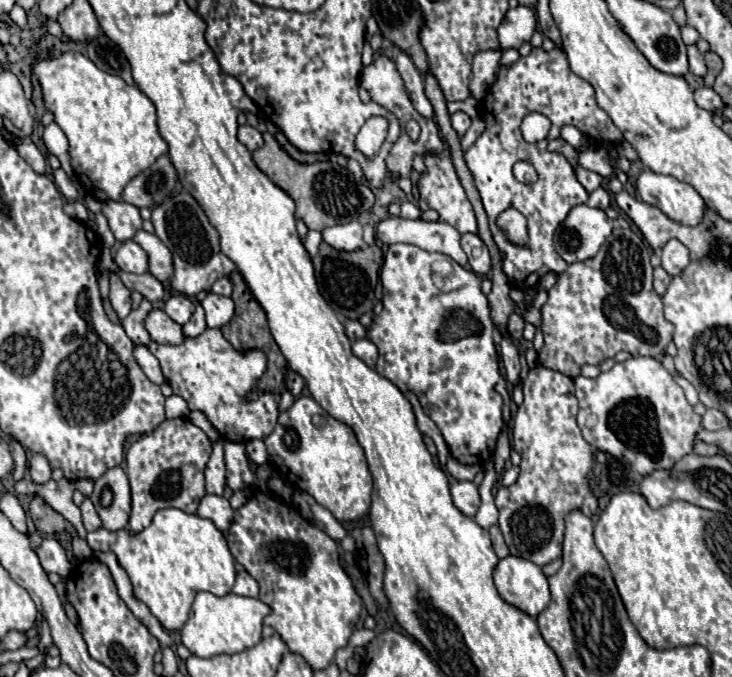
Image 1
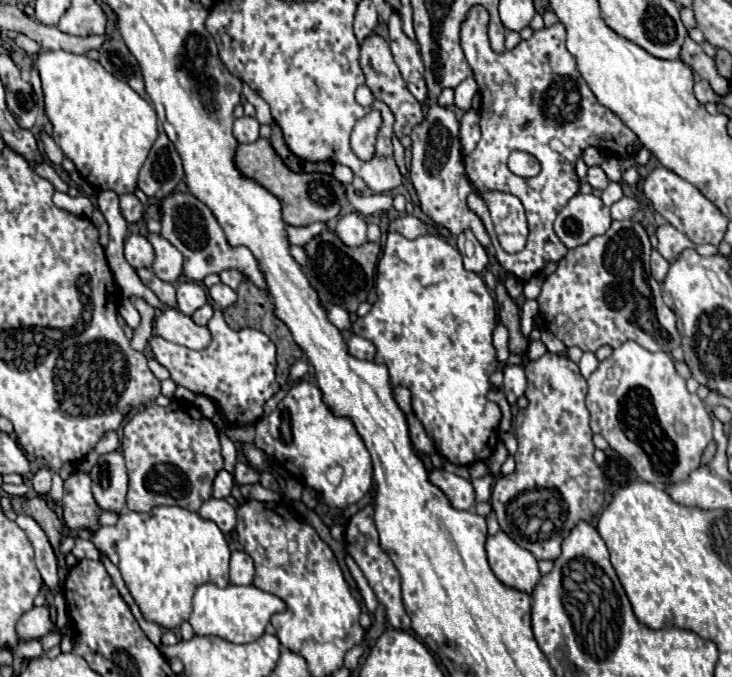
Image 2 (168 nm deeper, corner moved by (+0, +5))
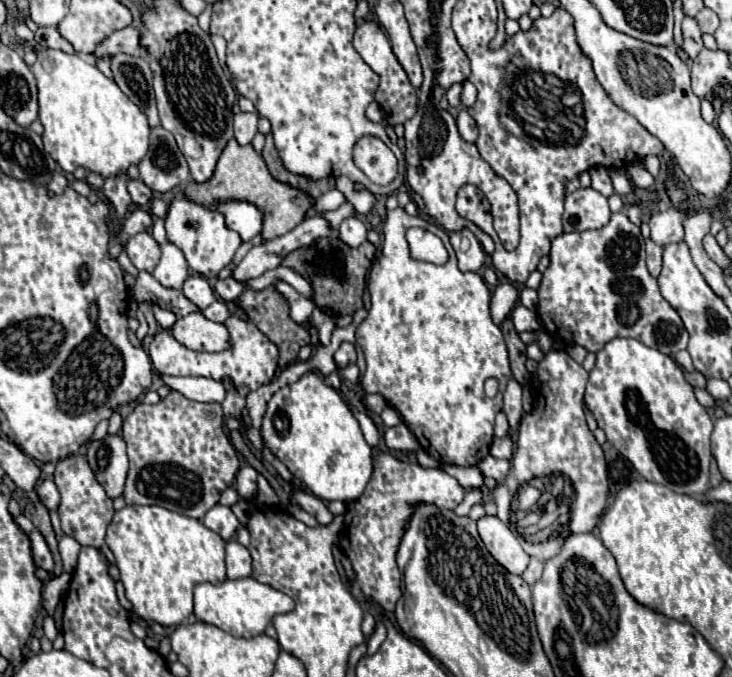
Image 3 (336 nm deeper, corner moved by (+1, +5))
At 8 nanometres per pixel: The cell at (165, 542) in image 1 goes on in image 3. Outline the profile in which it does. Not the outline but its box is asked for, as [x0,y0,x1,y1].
[105,506,227,626]

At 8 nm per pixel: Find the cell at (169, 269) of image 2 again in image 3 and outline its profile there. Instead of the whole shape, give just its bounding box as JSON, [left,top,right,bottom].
[153,242,189,288]

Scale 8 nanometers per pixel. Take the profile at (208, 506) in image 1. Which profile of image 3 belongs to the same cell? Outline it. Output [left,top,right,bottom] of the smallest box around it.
[203,504,239,540]

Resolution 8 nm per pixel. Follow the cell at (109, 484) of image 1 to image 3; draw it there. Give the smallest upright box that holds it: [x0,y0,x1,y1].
[87,436,127,498]

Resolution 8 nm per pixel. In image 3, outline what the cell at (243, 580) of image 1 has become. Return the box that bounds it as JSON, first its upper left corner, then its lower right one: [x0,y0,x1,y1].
[225,540,251,578]

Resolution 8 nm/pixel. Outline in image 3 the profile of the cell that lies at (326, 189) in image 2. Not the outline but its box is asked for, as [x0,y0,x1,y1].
[187,140,315,240]

